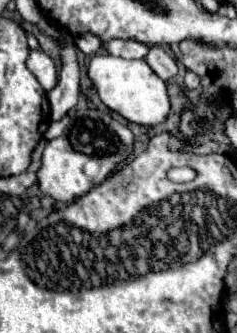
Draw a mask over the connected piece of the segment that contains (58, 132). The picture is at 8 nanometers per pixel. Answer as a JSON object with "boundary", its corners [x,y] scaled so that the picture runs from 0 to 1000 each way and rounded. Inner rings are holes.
{"boundary":[[[283,345],[262,360],[241,366],[215,366],[203,390],[194,393],[186,414],[198,420],[228,417],[232,411],[249,411],[266,405],[266,393],[274,393],[274,381],[300,369],[300,354]]]}

